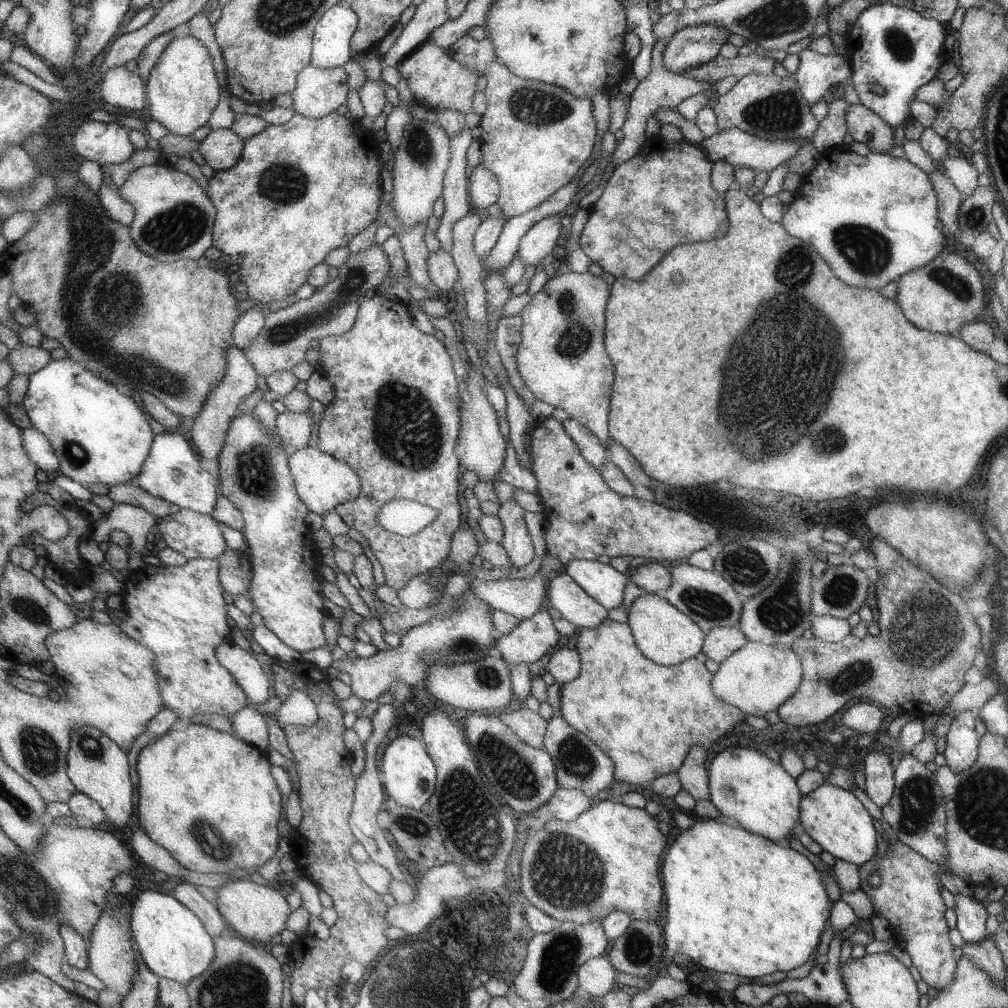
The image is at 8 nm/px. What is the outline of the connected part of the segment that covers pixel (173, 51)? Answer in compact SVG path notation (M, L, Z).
M193 36L176 37L162 52L147 77L150 116L164 125L169 133L191 137L202 126L208 124L210 114L220 100L220 84L216 78L213 56L209 48Z

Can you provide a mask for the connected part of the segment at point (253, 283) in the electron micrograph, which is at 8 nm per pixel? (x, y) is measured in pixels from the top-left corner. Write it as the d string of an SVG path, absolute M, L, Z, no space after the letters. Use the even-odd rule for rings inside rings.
M295 112L286 124L270 125L260 134L245 139L245 150L241 159L228 171L216 171L214 176L208 179L206 192L209 192L210 200L214 201L218 207L217 226L214 227L214 246L221 253L229 254L233 259L239 256L244 258L237 272L240 274L240 280L247 286L246 293L249 294L250 299L269 305L271 302L295 294L298 286L306 282L306 272L312 266L325 262L330 252L336 251L337 248L346 248L348 240L351 240L356 232L374 223L374 218L378 218L378 202L380 202L379 144L372 131L364 130L359 121L346 118L345 115L333 113L322 118L311 119Z

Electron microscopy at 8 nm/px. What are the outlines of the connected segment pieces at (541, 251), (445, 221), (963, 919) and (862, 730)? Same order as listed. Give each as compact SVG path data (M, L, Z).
M562 213L548 214L540 222L536 222L520 239L517 252L522 264L536 266L543 258L554 250L562 232Z
M470 128L458 132L449 138L453 150L453 158L446 170L444 198L445 210L436 232L441 247L450 253L452 250L452 228L464 216L470 214L472 208L468 192L469 179L466 176L466 152L473 142Z
M954 894L954 899L957 913L956 928L962 933L965 942L980 944L984 938L990 936L986 931L986 907L974 897Z
M858 702L854 706L850 706L841 718L841 723L851 730L857 732L858 735L875 733L880 730L887 712L872 704L872 702Z

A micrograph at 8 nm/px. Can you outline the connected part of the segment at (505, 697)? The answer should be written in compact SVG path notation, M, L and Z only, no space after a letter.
M489 654L476 662L464 662L454 666L432 666L424 680L429 696L436 704L450 704L455 708L464 708L470 712L501 712L514 700L512 690L511 667L504 658Z

